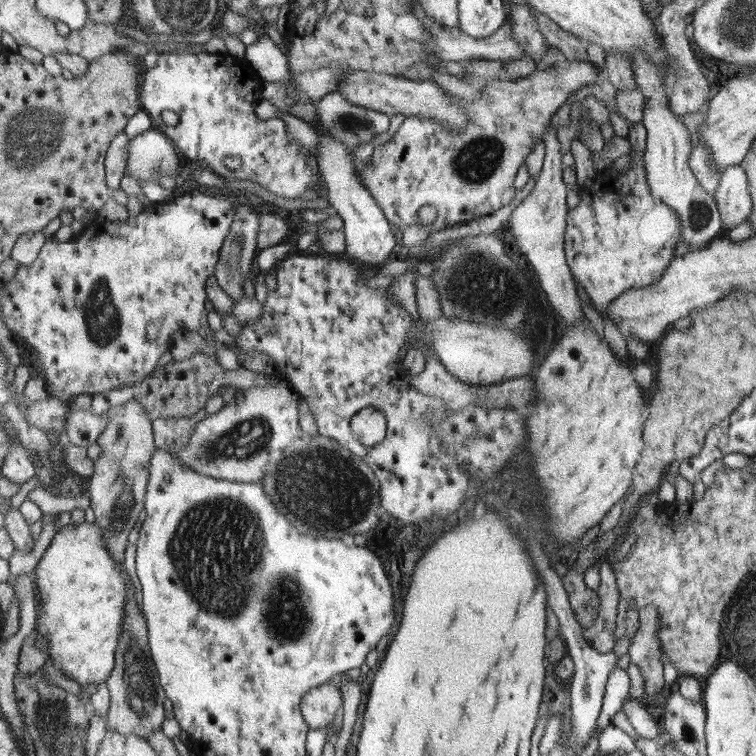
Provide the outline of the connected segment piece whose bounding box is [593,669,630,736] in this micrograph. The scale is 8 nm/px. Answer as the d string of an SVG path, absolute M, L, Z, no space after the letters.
M614 669L610 672L605 686L603 704L593 734L597 733L600 736L600 732L612 724L614 715L622 710L622 701L628 696L630 696L630 676L626 670Z

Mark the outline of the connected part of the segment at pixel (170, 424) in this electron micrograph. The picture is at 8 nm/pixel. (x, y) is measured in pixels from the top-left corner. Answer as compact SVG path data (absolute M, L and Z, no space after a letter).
M200 409L190 417L160 417L153 420L154 439L159 448L173 454L180 451L198 421L208 414L205 409Z

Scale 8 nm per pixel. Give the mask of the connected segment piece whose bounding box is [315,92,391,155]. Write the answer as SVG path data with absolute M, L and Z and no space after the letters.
M339 92L325 94L315 104L315 114L317 115L317 122L322 126L322 130L332 134L334 140L342 142L352 155L359 146L372 142L372 138L376 138L378 134L384 134L390 128L391 118L389 114L368 107L348 104L345 97Z

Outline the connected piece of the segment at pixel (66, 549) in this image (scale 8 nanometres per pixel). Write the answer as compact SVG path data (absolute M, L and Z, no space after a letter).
M86 521L80 525L70 523L62 527L33 571L36 573L36 588L40 596L38 620L35 621L38 624L37 638L50 642L47 658L62 671L62 675L76 680L81 686L106 682L116 665L118 637L122 633L122 621L126 621L127 591L121 571L106 551L105 538L100 528L95 522L90 524Z

